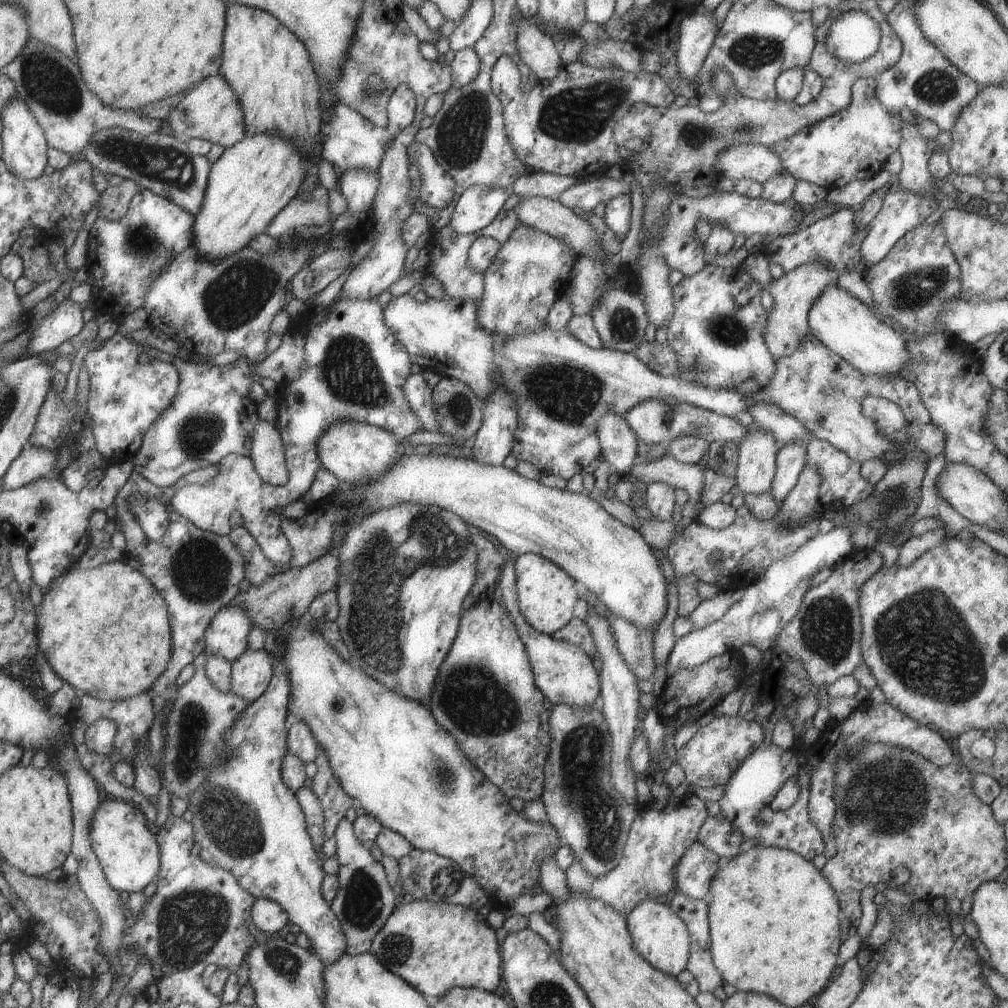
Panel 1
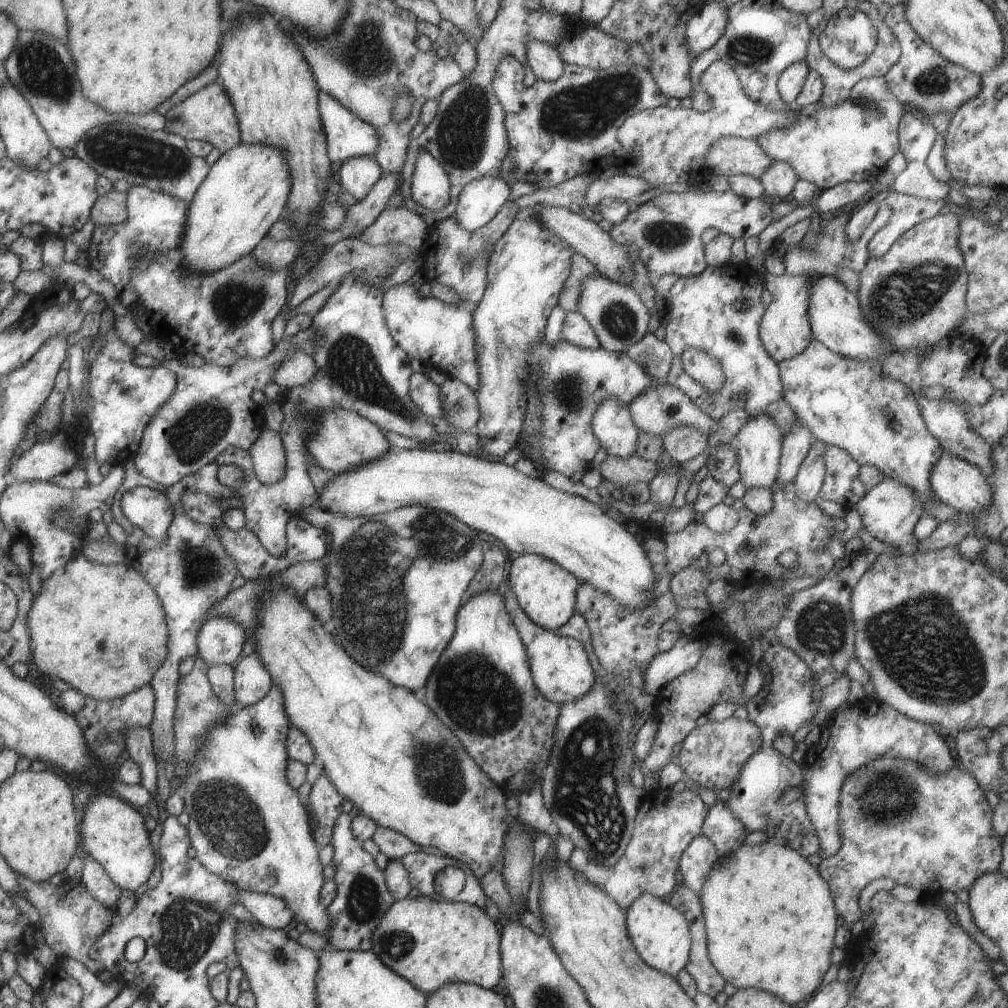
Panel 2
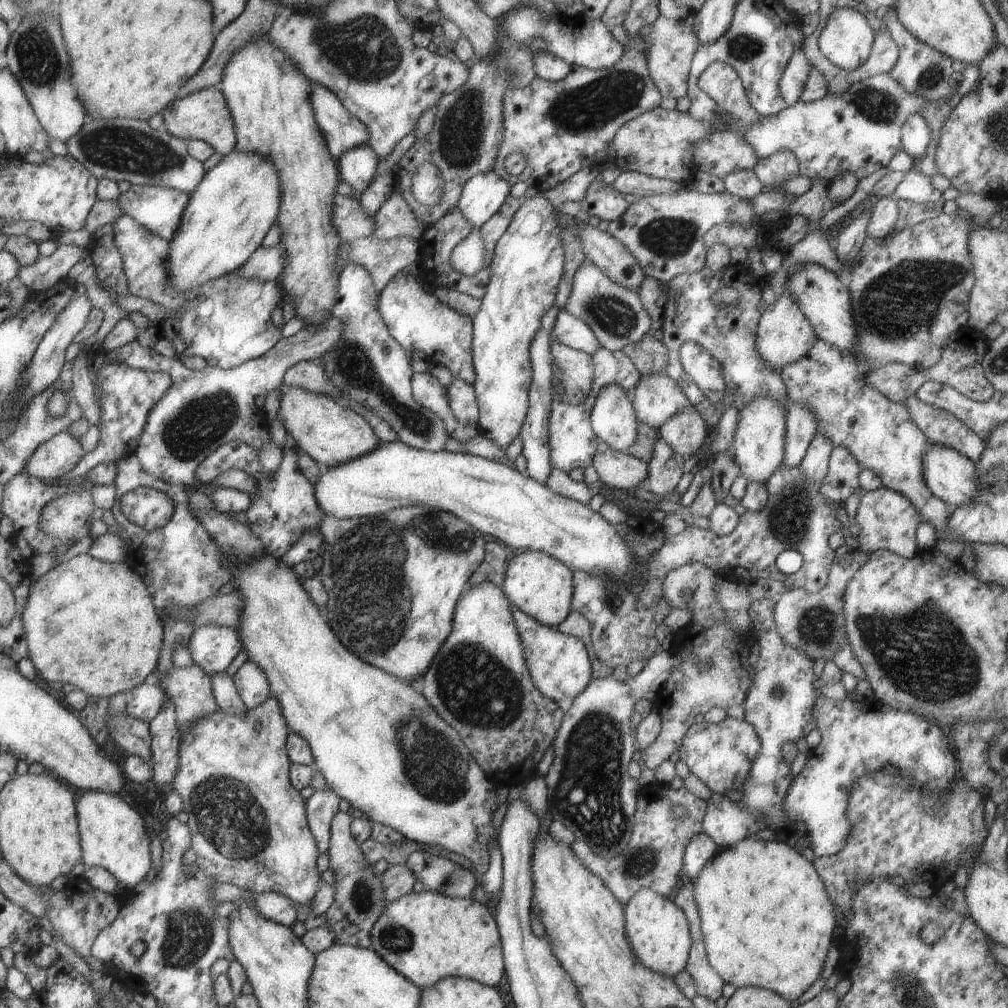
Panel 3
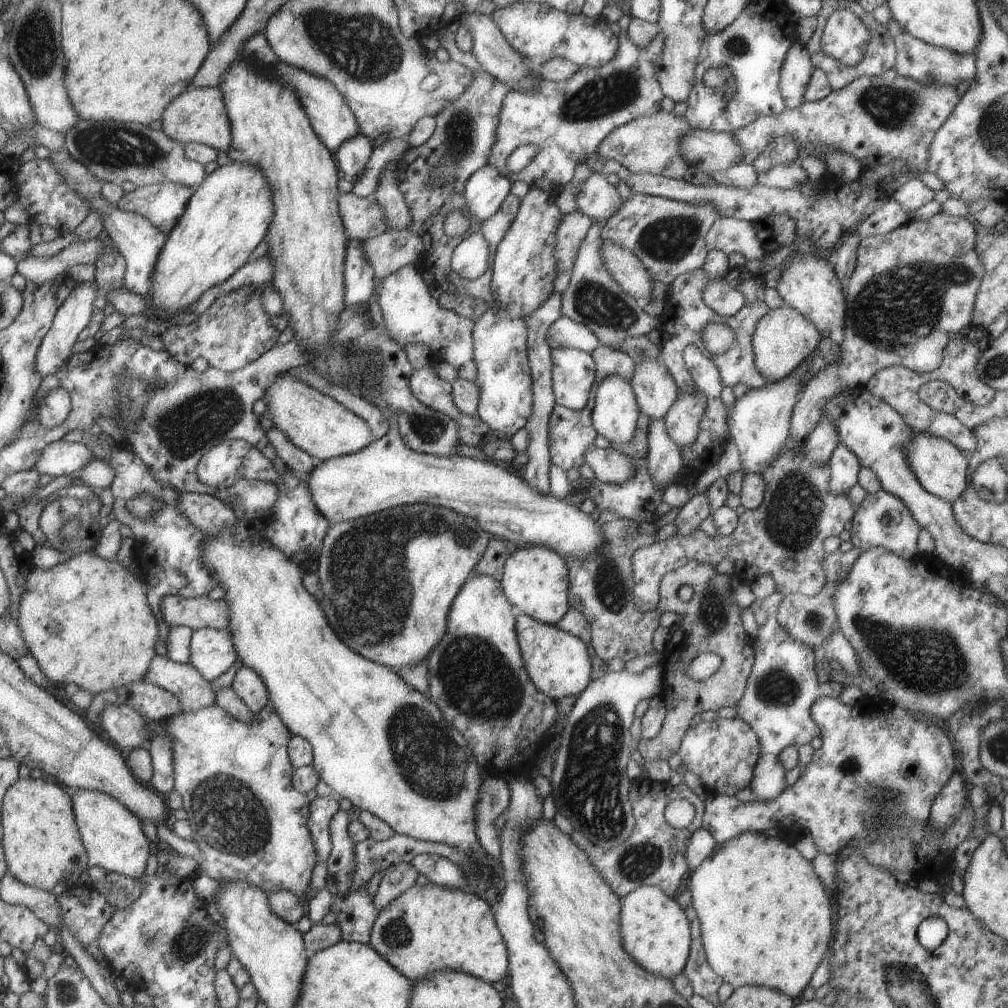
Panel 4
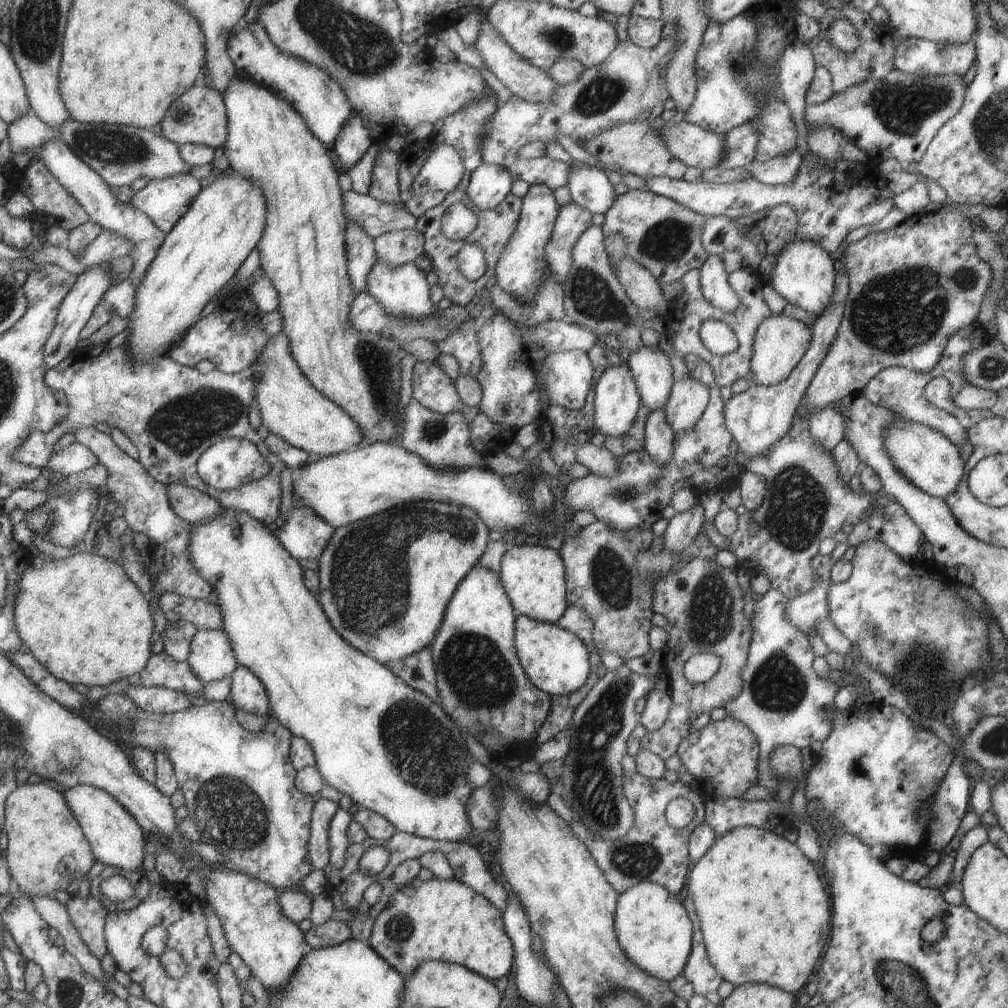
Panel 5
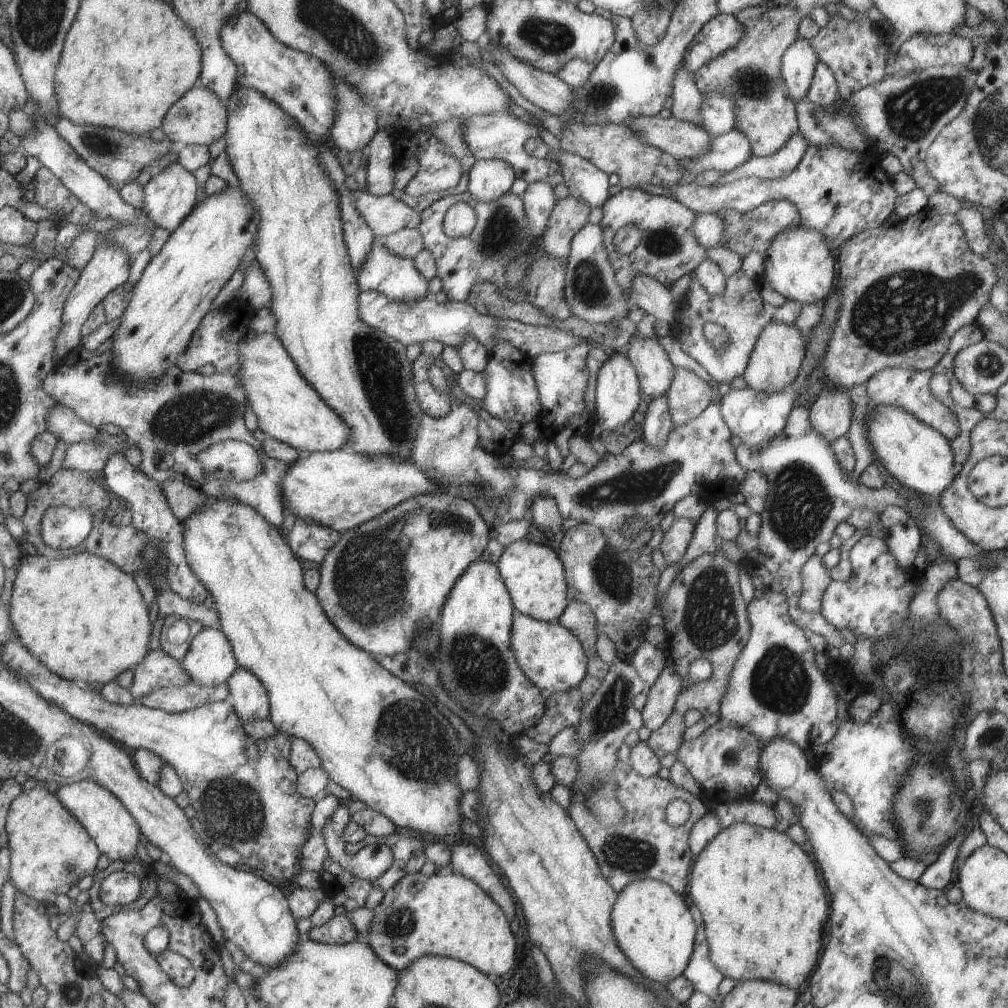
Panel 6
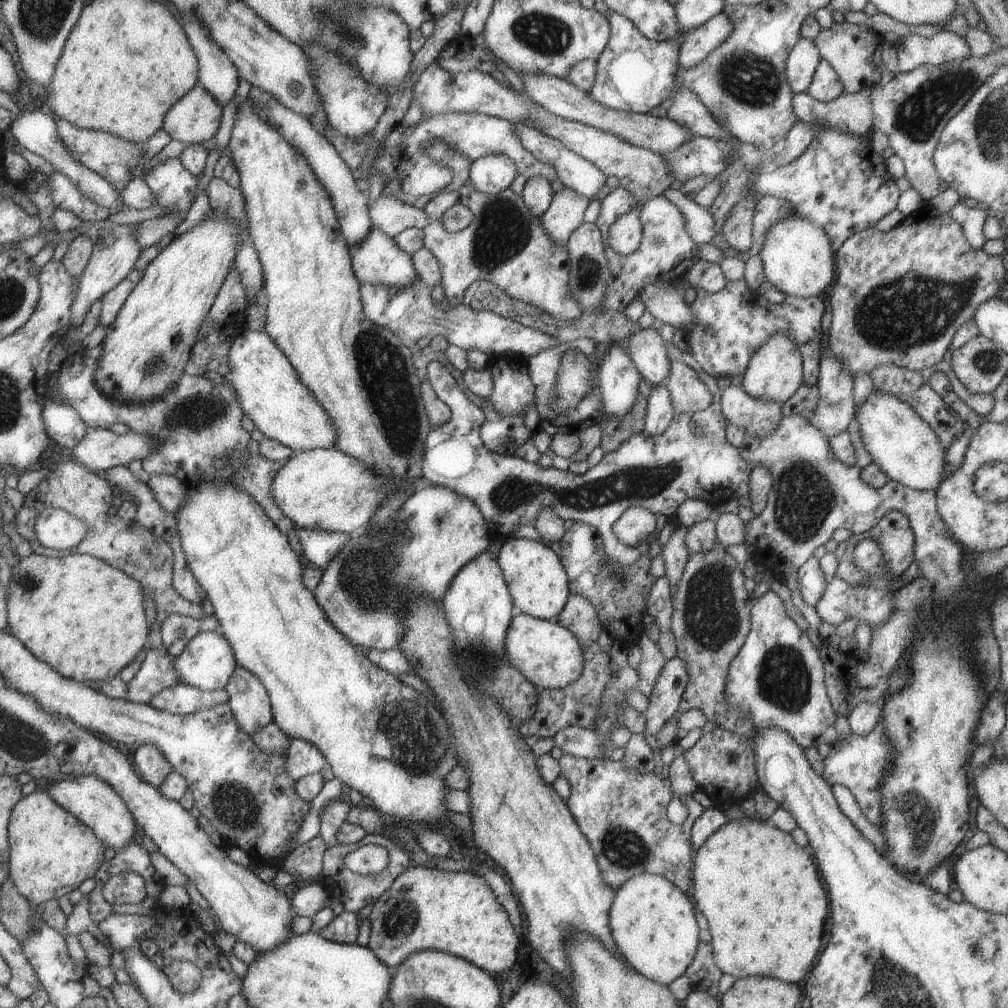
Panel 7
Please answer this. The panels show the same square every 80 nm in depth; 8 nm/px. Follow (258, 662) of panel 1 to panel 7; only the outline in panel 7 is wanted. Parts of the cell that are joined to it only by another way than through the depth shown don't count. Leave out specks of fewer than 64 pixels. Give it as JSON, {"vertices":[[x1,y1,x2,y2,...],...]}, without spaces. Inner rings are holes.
{"vertices":[[237,665,226,687,228,705,238,727,248,735,273,720,270,698,262,682,246,668]]}

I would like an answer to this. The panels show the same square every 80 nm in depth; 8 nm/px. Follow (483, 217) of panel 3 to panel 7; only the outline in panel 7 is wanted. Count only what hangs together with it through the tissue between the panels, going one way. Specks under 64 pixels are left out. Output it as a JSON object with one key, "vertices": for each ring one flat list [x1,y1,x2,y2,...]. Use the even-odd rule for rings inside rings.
{"vertices":[[489,153,475,159,468,169,468,180,473,188,488,195,509,188,518,173,513,160,501,153]]}

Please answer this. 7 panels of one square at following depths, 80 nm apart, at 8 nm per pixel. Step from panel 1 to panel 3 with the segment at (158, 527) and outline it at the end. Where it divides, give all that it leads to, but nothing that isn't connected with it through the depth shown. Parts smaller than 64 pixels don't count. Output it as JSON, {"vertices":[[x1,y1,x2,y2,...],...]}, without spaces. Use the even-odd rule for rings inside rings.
{"vertices":[[145,486,127,491,118,499,121,512,128,520,146,531,161,527,173,512,173,505,165,493]]}

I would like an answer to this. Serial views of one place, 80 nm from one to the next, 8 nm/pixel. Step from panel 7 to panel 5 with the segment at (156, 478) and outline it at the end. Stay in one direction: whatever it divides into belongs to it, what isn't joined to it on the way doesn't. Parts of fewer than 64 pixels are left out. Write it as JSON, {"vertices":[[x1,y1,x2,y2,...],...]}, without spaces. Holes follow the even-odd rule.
{"vertices":[[169,483,166,489,173,512,190,525,209,520,223,511,220,502,186,484]]}

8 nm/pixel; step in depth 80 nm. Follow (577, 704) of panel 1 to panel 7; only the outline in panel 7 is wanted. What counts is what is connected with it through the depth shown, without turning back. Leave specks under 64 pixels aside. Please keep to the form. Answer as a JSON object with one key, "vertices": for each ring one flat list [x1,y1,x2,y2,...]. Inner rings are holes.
{"vertices":[[514,612,506,630,504,656,530,683,542,689,565,688,581,672,583,659,575,637,556,620,541,620]]}

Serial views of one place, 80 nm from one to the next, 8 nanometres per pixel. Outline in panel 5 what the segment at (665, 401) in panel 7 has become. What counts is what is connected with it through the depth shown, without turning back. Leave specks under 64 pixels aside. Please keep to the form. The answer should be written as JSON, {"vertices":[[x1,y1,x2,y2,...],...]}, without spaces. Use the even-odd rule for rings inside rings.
{"vertices":[[664,408,649,411,644,422,644,445,642,446,660,465,670,463,675,433,666,421]]}

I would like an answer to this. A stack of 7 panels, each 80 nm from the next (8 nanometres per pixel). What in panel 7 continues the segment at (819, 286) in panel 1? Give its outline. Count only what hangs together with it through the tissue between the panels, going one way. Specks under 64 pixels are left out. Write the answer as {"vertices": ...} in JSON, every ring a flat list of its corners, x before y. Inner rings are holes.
{"vertices":[[775,333,751,355,742,374,740,387,751,398,773,401,781,405,803,384,802,358,796,344,784,334]]}

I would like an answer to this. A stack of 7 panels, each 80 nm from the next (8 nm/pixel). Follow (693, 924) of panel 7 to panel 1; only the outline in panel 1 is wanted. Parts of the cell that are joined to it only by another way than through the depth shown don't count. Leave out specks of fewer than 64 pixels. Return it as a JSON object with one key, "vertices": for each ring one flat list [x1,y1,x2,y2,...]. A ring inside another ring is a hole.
{"vertices":[[645,899,625,918,633,947,652,968,675,978,686,969,690,948,689,932,669,906,653,899]]}

